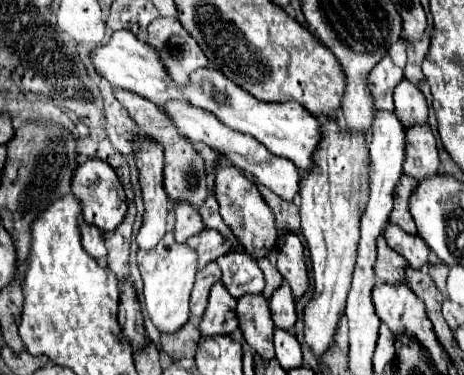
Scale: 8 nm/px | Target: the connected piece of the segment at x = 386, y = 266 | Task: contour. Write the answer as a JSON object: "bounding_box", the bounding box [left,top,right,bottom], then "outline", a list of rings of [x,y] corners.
{"bounding_box":[374,235,406,283],"outline":[[[384,235],[378,237],[376,249],[378,249],[378,257],[376,257],[374,271],[378,275],[378,281],[382,281],[382,283],[402,283],[404,271],[406,271],[406,259],[386,245]]]}

